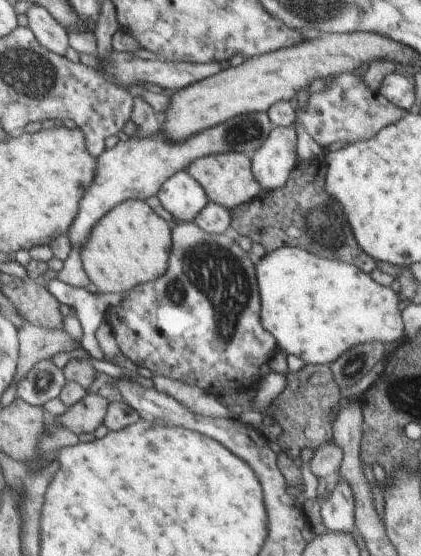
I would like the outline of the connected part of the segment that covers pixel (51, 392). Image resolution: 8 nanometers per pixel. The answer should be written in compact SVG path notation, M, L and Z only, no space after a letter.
M51 359L39 360L25 375L25 378L17 384L16 394L21 400L35 406L43 406L48 400L53 400L59 396L61 388L65 386L66 380L61 369L59 369Z

